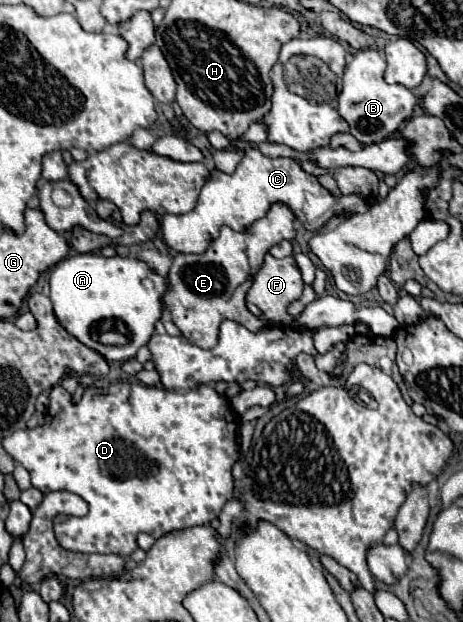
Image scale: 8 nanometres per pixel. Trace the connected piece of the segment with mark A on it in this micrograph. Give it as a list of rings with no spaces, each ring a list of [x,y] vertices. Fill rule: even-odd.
[[[80,253],[62,259],[50,273],[50,301],[60,325],[82,341],[86,347],[98,351],[106,361],[134,359],[140,347],[148,345],[154,335],[154,323],[164,311],[164,289],[168,279],[158,275],[148,263],[134,257],[104,257],[100,253]],[[100,321],[120,323],[120,333],[126,335],[124,345],[104,345],[92,337],[92,327]]]

